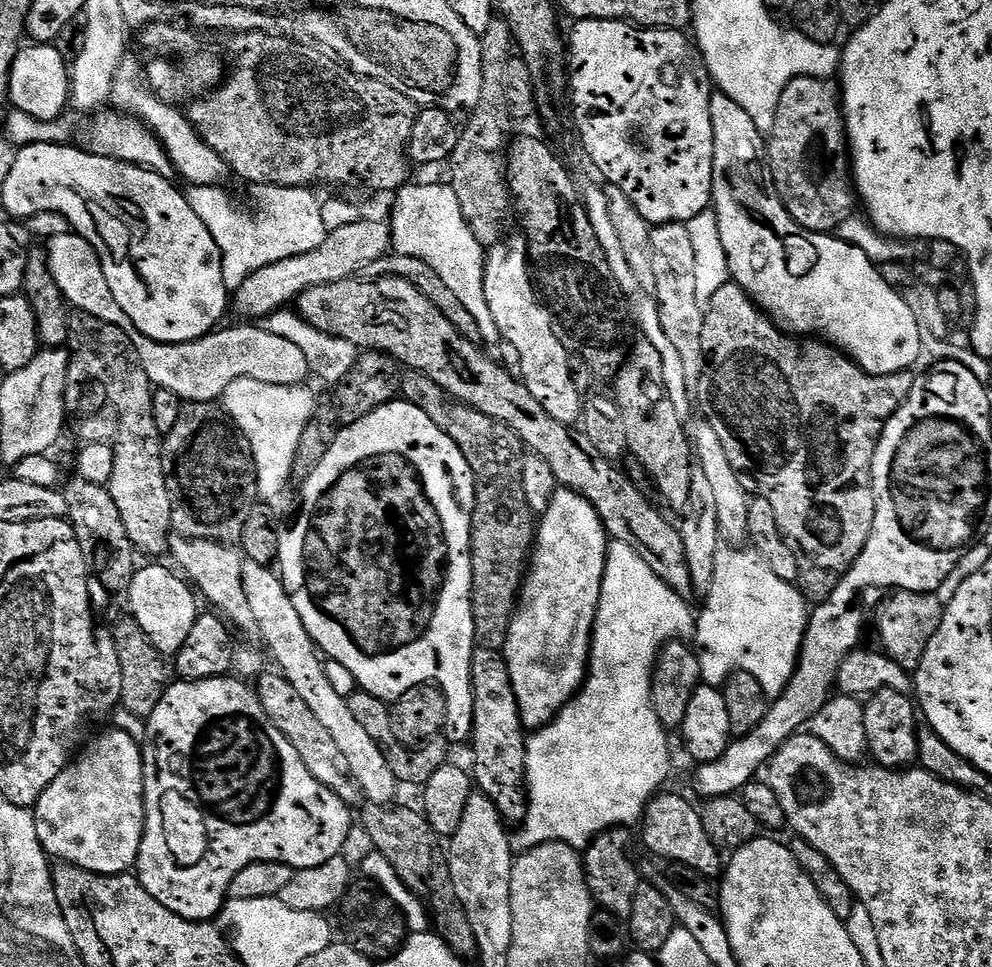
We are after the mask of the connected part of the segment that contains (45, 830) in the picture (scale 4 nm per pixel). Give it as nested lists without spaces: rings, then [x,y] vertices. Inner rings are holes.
[[[107,731],[89,739],[83,751],[66,765],[62,774],[46,786],[42,798],[38,798],[34,815],[38,842],[42,842],[49,857],[87,872],[118,876],[135,865],[144,837],[144,753],[130,734]]]

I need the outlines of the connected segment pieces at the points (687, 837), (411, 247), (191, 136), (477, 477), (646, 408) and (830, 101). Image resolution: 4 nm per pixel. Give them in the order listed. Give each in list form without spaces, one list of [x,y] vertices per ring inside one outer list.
[[[657,794],[644,807],[642,825],[644,824],[644,844],[656,856],[661,856],[668,864],[682,863],[690,866],[698,874],[709,878],[721,875],[721,849],[706,834],[706,826],[702,826],[700,808],[680,796],[664,796]]]
[[[409,182],[395,193],[394,199],[396,209],[392,212],[392,220],[390,219],[392,248],[401,256],[425,260],[431,268],[435,268],[438,278],[442,278],[442,282],[446,282],[446,286],[450,286],[450,290],[458,294],[462,306],[466,306],[466,310],[474,314],[474,322],[478,322],[483,343],[499,345],[502,337],[498,322],[494,322],[494,314],[490,312],[490,302],[486,302],[484,289],[486,252],[474,238],[462,214],[462,206],[458,206],[454,190],[447,183]]]
[[[127,52],[123,56],[122,62],[119,64],[114,74],[114,86],[111,88],[111,105],[117,110],[129,116],[135,116],[144,123],[150,132],[156,136],[160,143],[164,147],[164,151],[167,153],[169,161],[172,163],[173,169],[176,168],[179,174],[186,180],[188,184],[193,187],[200,187],[202,185],[210,185],[215,187],[219,185],[224,176],[227,177],[227,164],[222,158],[218,157],[218,154],[214,153],[214,150],[205,143],[203,138],[196,132],[196,128],[193,127],[188,121],[187,115],[180,109],[176,108],[173,103],[164,101],[153,92],[148,82],[148,71],[145,65],[140,64],[139,58],[134,55],[134,52]]]
[[[411,370],[400,378],[400,396],[418,406],[462,450],[474,474],[476,497],[472,511],[472,613],[477,645],[495,652],[503,649],[510,622],[516,613],[526,565],[538,531],[534,513],[522,491],[524,443],[502,422],[466,406],[442,390],[430,378]]]
[[[649,340],[633,343],[624,365],[614,378],[614,399],[622,410],[622,422],[626,426],[626,442],[630,456],[644,469],[645,477],[656,487],[656,492],[676,510],[682,510],[690,502],[690,486],[694,471],[692,441],[688,438],[685,421],[674,410],[674,402],[666,394],[662,376],[662,354],[654,350]]]
[[[809,76],[794,78],[794,82],[790,82],[786,90],[782,90],[770,140],[771,143],[766,148],[766,168],[770,173],[771,183],[786,201],[794,222],[811,232],[835,233],[842,226],[842,222],[846,222],[846,218],[850,218],[858,208],[839,83],[835,79],[823,80]]]

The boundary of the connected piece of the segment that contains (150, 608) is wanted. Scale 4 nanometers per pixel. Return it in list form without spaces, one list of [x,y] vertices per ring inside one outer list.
[[[160,562],[149,564],[152,564],[149,568],[141,567],[135,573],[132,584],[127,590],[126,599],[132,607],[130,616],[138,622],[138,626],[142,626],[150,642],[154,642],[154,646],[161,654],[175,654],[180,651],[182,642],[190,638],[190,630],[198,615],[196,609],[198,596],[190,587],[189,581],[181,578],[175,571],[172,573],[170,569],[163,568]]]

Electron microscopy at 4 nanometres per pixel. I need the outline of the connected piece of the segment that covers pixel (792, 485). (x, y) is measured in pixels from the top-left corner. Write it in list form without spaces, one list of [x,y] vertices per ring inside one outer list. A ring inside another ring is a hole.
[[[734,282],[722,286],[722,290],[718,290],[718,294],[714,294],[714,298],[706,301],[704,325],[702,326],[702,354],[705,356],[704,369],[700,372],[700,382],[694,392],[698,399],[699,411],[700,408],[704,411],[701,412],[703,419],[707,420],[710,426],[714,426],[714,431],[722,441],[722,447],[726,449],[726,458],[730,458],[730,466],[734,466],[734,470],[739,472],[741,477],[746,478],[755,495],[766,498],[766,502],[770,502],[770,507],[774,510],[774,518],[778,518],[778,530],[782,534],[786,546],[790,546],[790,550],[794,550],[794,558],[798,558],[800,591],[812,602],[830,598],[830,594],[834,594],[838,582],[842,582],[842,578],[851,570],[852,563],[862,554],[872,533],[874,510],[876,509],[876,499],[872,489],[874,454],[886,422],[900,409],[902,402],[906,402],[916,381],[917,373],[909,370],[875,376],[865,372],[853,360],[844,355],[841,349],[816,338],[797,338],[795,335],[781,330],[756,307],[755,302]]]

